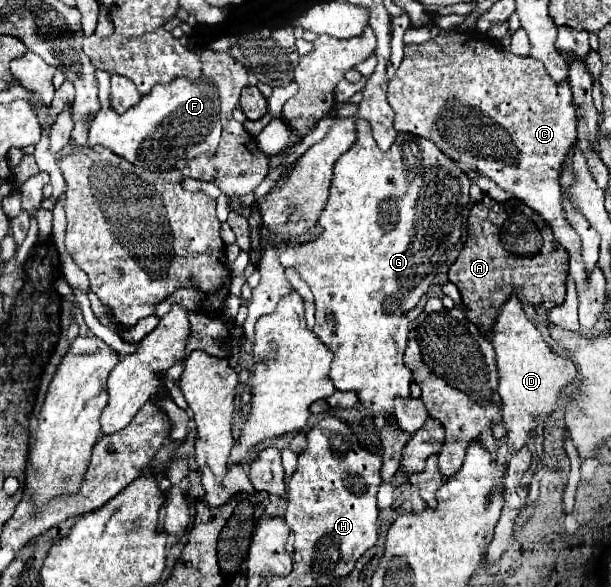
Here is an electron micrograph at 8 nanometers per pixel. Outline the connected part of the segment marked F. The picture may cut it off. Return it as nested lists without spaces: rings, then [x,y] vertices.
[[[97,69],[95,76],[99,85],[101,110],[97,112],[89,128],[89,146],[105,146],[131,164],[145,166],[153,172],[183,170],[189,160],[201,154],[213,154],[221,138],[219,120],[219,92],[213,80],[191,80],[179,76],[169,84],[157,84],[149,94],[141,98],[135,110],[117,114],[111,108],[111,75]]]

